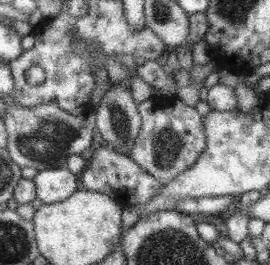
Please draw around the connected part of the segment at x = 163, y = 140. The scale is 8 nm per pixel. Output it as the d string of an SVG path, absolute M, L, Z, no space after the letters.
M157 93L138 104L137 111L141 118L140 131L128 148L128 157L161 184L168 183L192 166L204 150L202 117L195 107L184 105L176 95Z

